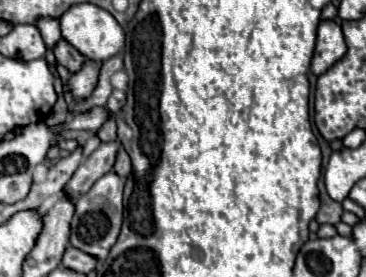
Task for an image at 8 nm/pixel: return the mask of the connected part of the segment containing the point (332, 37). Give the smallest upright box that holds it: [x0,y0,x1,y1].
[310,21,346,75]

